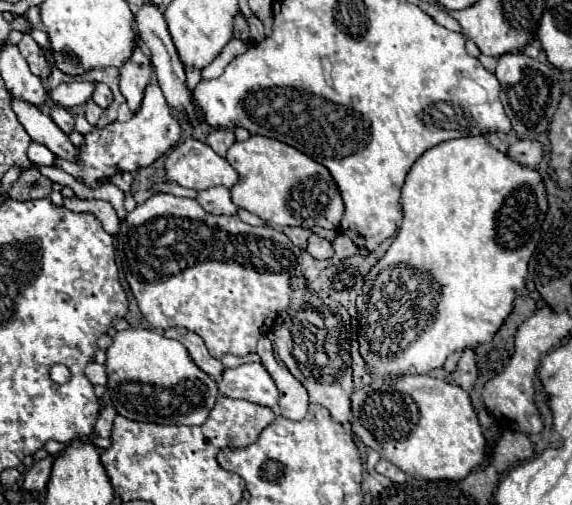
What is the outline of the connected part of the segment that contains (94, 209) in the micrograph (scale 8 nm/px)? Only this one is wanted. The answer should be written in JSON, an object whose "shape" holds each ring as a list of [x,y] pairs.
{"shape":[[[74,196],[74,198],[64,198],[64,206],[72,212],[78,212],[78,214],[96,216],[98,222],[104,226],[104,230],[110,234],[118,232],[120,218],[116,216],[116,210],[112,208],[112,204],[106,200],[78,200]]]}

